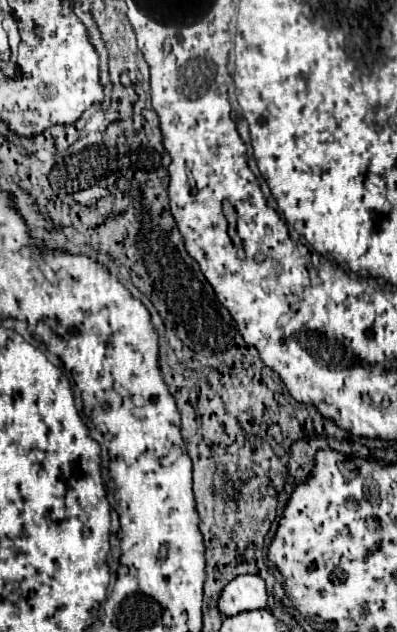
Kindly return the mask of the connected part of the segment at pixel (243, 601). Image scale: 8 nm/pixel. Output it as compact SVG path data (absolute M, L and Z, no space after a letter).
M239 575L221 593L219 611L223 615L237 615L241 611L267 607L267 585L259 575Z

